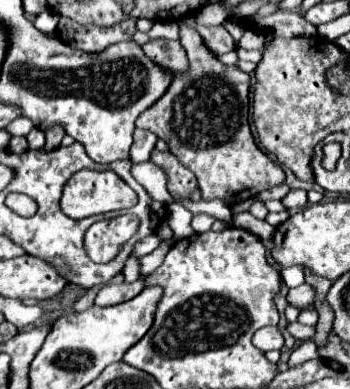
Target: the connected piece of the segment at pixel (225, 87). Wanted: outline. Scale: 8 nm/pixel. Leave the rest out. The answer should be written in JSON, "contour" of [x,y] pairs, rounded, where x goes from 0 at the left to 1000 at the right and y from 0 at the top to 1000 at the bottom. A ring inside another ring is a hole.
{"contour":[[[529,59],[511,64],[511,105],[534,131],[540,177],[489,208],[477,239],[391,306],[391,326],[426,332],[449,352],[460,352],[483,373],[483,388],[534,434],[546,434],[557,445],[574,506],[586,517],[631,506],[654,527],[671,527],[683,517],[729,506],[734,496],[757,491],[757,486],[774,486],[774,481],[809,470],[814,440],[729,373],[729,357],[711,332],[706,296],[711,296],[717,193],[689,183],[677,167],[631,162],[620,152],[620,141],[609,131],[597,131],[597,121],[580,111],[580,95]]]}

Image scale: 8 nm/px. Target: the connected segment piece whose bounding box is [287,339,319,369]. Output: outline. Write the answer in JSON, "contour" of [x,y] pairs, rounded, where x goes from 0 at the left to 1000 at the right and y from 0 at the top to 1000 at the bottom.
{"contour":[[[877,871],[877,877],[866,877],[866,882],[831,907],[820,938],[826,938],[826,949],[831,949],[831,943],[849,943],[849,938],[860,938],[860,933],[871,933],[871,928],[889,928],[889,923],[911,923],[911,907],[906,907],[900,882],[894,882],[889,871]]]}

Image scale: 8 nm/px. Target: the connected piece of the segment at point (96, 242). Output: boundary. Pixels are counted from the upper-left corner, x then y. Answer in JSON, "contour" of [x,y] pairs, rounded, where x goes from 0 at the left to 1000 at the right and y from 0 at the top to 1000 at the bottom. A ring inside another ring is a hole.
{"contour":[[[374,548],[340,553],[311,568],[277,568],[243,599],[243,640],[277,676],[311,676],[346,635],[391,599],[397,563]]]}

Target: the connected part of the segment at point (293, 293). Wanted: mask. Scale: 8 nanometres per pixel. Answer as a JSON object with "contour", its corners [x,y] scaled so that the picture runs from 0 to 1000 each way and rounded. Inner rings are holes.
{"contour":[[[866,728],[843,743],[826,743],[826,753],[820,753],[820,784],[831,784],[831,789],[877,789],[894,779],[894,769],[900,769],[900,743],[877,728]]]}

